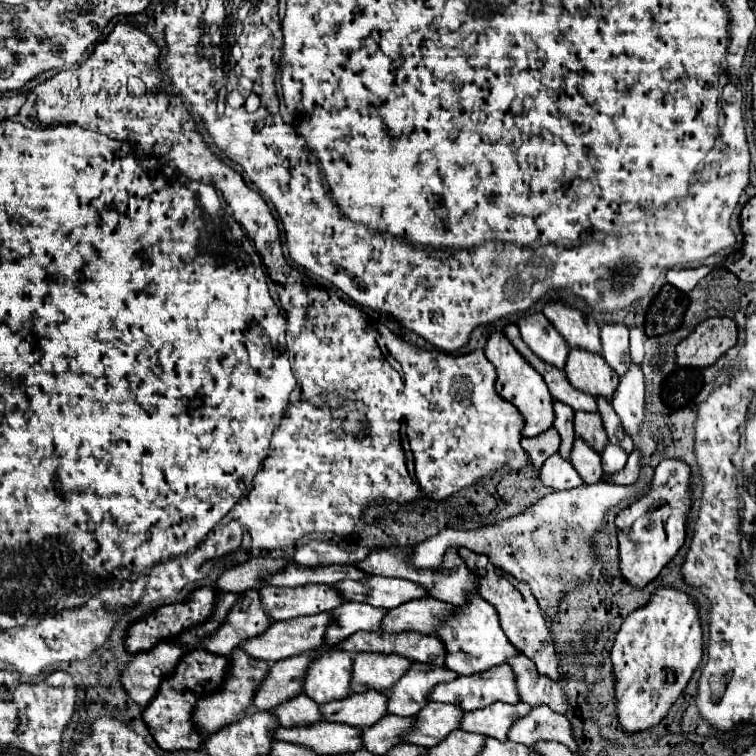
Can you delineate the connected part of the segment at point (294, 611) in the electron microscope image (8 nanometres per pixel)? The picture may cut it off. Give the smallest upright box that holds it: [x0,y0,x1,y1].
[260,585,344,621]

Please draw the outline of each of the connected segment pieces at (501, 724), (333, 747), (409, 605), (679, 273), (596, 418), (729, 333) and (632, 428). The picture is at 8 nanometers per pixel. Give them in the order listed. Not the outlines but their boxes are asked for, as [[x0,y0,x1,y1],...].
[[460,703,532,741],[276,721,362,755],[380,597,452,633],[666,267,708,293],[574,411,608,453],[676,317,738,367],[612,363,644,437]]

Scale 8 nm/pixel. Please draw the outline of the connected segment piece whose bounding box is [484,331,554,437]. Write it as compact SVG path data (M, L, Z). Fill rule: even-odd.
M492 331L486 343L486 357L496 367L498 379L496 379L496 391L502 399L510 401L524 417L524 431L532 437L538 433L544 433L554 423L552 413L552 395L548 393L548 387L542 381L542 375L516 351L516 347L504 337L502 331Z

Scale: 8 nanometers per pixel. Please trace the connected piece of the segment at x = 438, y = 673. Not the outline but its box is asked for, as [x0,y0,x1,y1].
[388,663,458,717]

